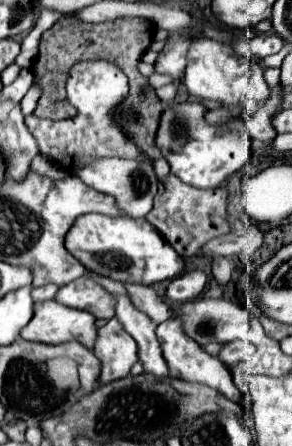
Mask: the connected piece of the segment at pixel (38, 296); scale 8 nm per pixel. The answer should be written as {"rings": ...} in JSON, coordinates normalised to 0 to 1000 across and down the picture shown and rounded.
{"rings":[[[161,637],[161,641],[113,646],[113,673],[120,673],[120,677],[154,677],[154,673],[175,673],[175,668],[188,668],[195,650],[202,650],[202,646],[195,646],[188,637]]]}

